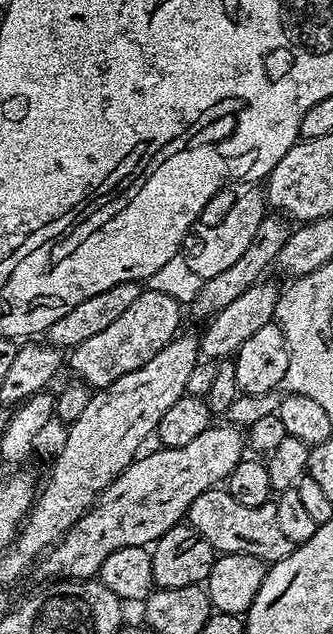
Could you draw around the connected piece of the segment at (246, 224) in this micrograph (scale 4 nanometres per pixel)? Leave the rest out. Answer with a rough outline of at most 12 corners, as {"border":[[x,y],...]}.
{"border":[[240,193],[213,225],[184,236],[182,256],[202,277],[246,252],[266,197]]}

